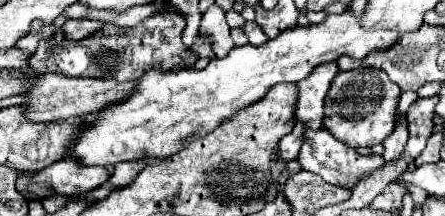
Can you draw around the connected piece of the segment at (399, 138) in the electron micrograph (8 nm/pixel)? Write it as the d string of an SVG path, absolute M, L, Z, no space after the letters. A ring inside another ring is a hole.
M396 111L396 127L394 127L394 133L390 137L384 139L384 161L392 161L392 159L398 159L404 145L406 145L406 139L408 139L408 123L404 121L404 113Z

